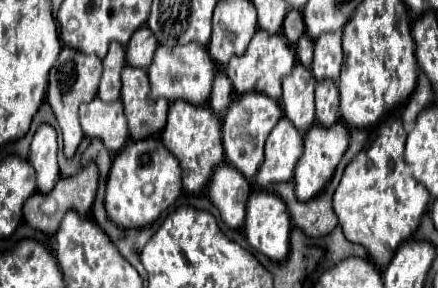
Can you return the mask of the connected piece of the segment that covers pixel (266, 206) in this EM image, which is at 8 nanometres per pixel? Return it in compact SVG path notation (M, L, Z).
M261 189L253 191L247 201L247 215L245 215L245 235L249 245L273 261L283 261L289 253L289 231L291 231L291 219L283 199L279 199L275 193L269 191Z

